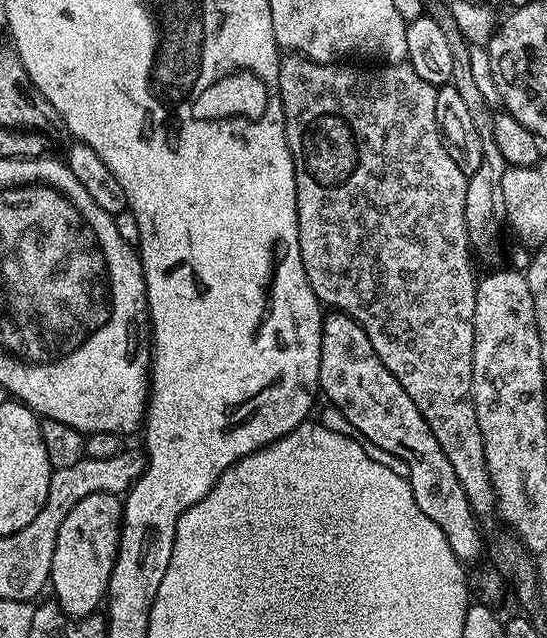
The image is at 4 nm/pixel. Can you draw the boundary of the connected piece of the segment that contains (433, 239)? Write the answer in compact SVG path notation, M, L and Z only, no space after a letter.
M285 53L278 68L278 88L280 103L284 109L284 127L286 140L294 160L296 173L296 211L298 212L298 248L302 252L302 264L306 268L306 280L310 280L310 288L314 288L314 296L325 307L333 311L349 314L358 325L370 336L370 344L374 344L374 352L390 368L390 372L406 388L406 396L414 400L418 412L430 424L430 432L438 444L442 444L442 452L446 452L446 460L454 468L454 476L458 476L458 484L466 492L477 519L485 520L498 510L496 489L492 487L492 477L488 471L486 448L482 444L482 432L478 428L478 416L472 399L472 357L474 356L474 308L476 307L476 284L478 274L472 271L472 258L468 255L470 243L466 228L466 188L468 175L458 168L454 156L449 152L444 138L440 134L440 125L436 115L437 87L426 84L418 72L407 64L384 64L381 70L359 70L359 65L344 66L334 62L311 62L300 54Z

